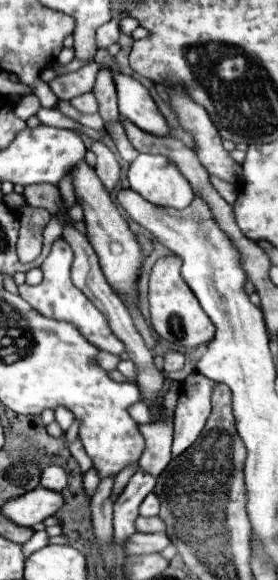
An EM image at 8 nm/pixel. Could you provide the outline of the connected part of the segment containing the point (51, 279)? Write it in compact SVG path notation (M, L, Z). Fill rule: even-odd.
M54 241L50 255L44 261L44 281L40 285L20 285L18 293L22 299L26 299L34 309L38 309L42 315L48 317L58 317L64 321L70 321L74 325L78 325L80 333L94 345L98 345L98 349L102 351L110 351L110 353L124 353L124 343L112 333L106 317L86 299L86 295L80 293L80 289L74 287L74 283L70 281L70 265L74 261L74 251L66 241Z

